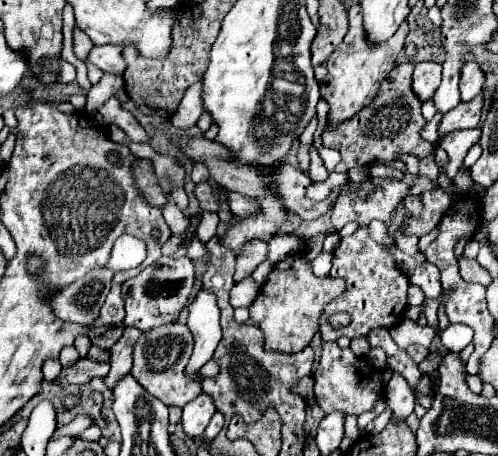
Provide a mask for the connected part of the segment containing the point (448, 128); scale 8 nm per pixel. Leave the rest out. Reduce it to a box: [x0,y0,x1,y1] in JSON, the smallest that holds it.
[438,97,482,145]

